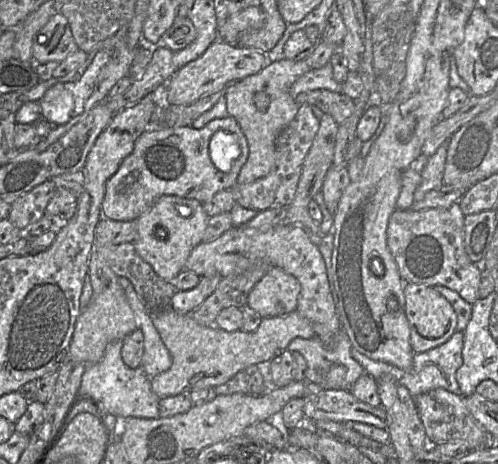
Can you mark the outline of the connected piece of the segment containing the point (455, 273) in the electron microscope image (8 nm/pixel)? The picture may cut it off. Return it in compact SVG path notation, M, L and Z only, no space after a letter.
M459 201L446 208L431 208L420 211L395 210L388 221L387 246L394 257L404 283L442 285L456 291L466 302L473 305L479 300L482 277L481 264L473 263L464 248L464 214Z

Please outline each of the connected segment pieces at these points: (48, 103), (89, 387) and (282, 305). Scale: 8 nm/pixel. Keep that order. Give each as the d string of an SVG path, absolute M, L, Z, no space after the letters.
M54 85L39 101L40 117L53 125L69 121L73 109L70 92L63 85Z
M122 340L110 343L103 358L94 364L86 364L78 393L73 401L85 400L97 404L101 411L106 411L117 418L153 418L159 416L159 397L153 392L150 380L144 369L139 366L131 369L121 357Z
M271 267L251 289L247 306L263 318L285 316L296 310L300 283L279 267Z

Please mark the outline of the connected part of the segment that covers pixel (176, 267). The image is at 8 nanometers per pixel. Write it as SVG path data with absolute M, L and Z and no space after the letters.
M172 195L157 198L152 207L136 221L137 236L133 241L137 254L164 280L173 281L184 270L191 251L202 243L208 215L196 199Z

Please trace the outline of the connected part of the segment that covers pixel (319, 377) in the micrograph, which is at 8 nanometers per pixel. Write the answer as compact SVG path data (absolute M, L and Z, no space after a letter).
M343 330L335 336L333 349L326 349L316 337L310 339L296 337L287 347L291 352L298 351L303 355L307 362L306 381L313 384L320 384L333 364L345 366L346 376L340 389L348 391L357 379L366 373L359 362L351 356L351 348L352 343Z

